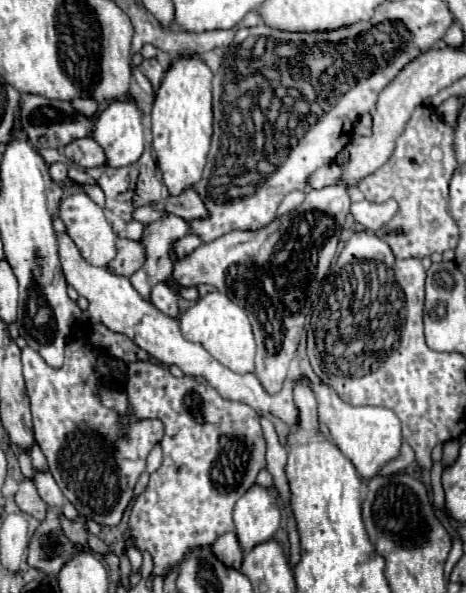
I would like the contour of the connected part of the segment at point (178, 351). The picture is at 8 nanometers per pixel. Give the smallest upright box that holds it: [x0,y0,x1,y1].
[57,235,297,425]

